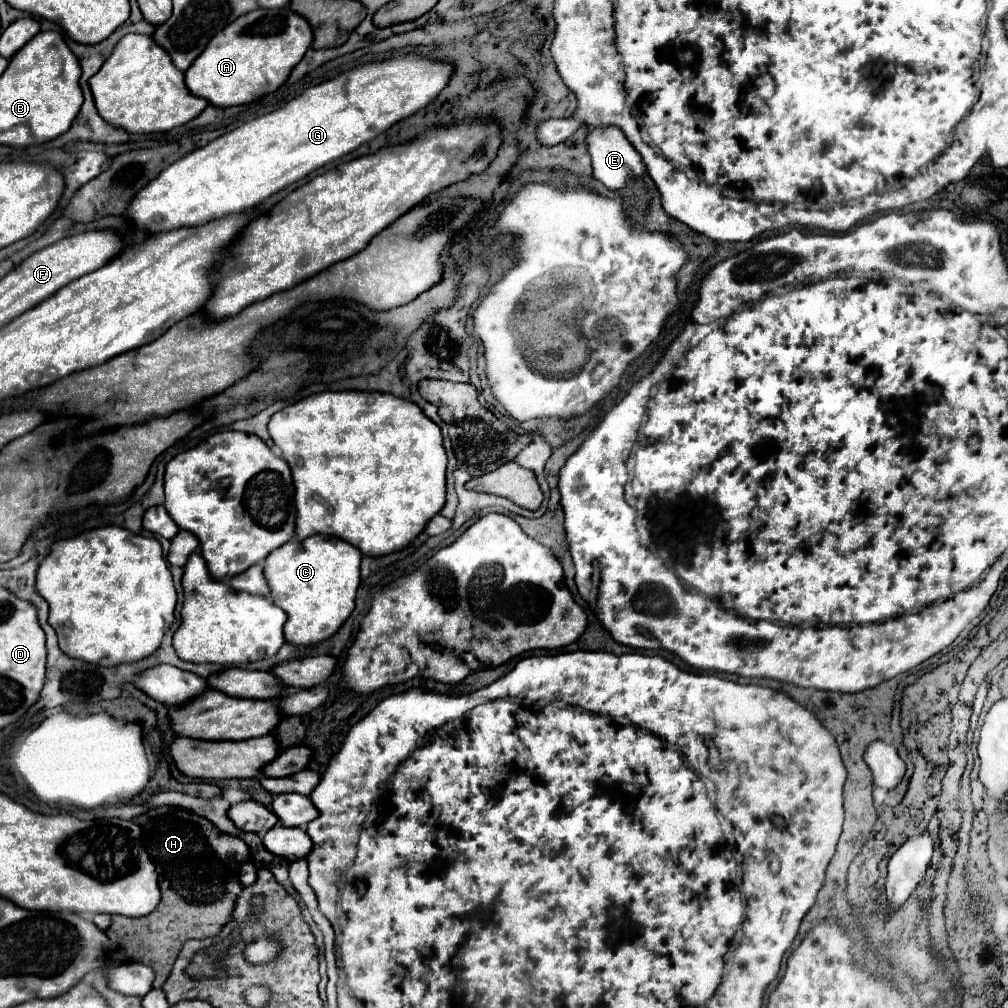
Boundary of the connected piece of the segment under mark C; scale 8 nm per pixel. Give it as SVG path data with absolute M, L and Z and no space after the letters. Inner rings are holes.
M312 535L304 541L288 541L264 559L264 577L270 587L270 597L288 615L288 621L284 625L286 641L296 645L312 645L328 639L340 629L340 625L354 611L354 597L360 583L360 559L362 553L356 547L328 535Z

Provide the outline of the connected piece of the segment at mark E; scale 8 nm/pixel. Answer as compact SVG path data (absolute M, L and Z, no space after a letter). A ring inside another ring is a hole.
M588 127L586 145L592 157L594 177L610 191L618 191L626 179L642 177L646 173L638 151L618 127Z

